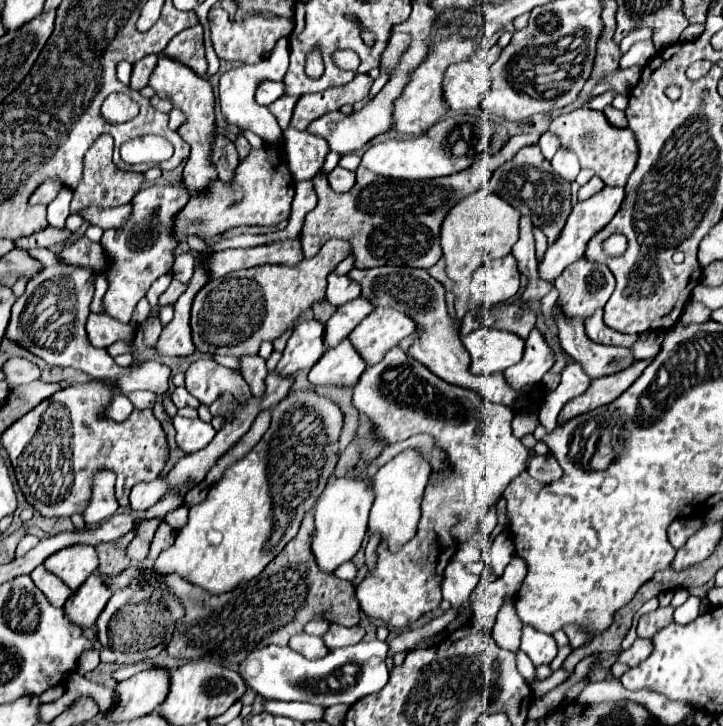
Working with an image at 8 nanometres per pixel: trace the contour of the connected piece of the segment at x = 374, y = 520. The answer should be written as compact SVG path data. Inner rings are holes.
M406 449L392 461L388 461L384 467L380 467L374 475L372 489L376 499L370 511L368 533L380 533L380 537L388 541L390 551L398 551L402 547L402 539L412 539L416 535L420 521L420 503L424 497L424 487L428 483L430 471L430 463L420 455L418 449Z

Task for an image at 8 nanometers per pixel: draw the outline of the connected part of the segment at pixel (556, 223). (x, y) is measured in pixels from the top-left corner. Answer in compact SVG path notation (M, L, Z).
M536 147L520 149L510 163L504 163L494 173L488 187L504 201L508 201L514 209L518 209L522 215L528 215L534 227L544 231L544 235L548 237L548 245L552 245L552 241L560 237L560 229L564 229L568 213L572 211L570 183L564 181L558 173L554 173L550 163L542 157L540 149Z

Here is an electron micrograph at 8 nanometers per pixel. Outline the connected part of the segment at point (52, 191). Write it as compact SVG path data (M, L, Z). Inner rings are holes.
M48 179L44 181L42 185L38 185L38 189L32 193L30 197L30 205L36 205L36 203L42 203L42 205L48 205L60 191L62 183L56 181L56 179Z

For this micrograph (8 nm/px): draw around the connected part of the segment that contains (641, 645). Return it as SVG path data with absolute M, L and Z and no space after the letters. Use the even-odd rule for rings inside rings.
M638 637L628 651L622 651L622 653L620 653L618 661L624 661L624 663L628 663L630 667L636 667L636 665L642 663L644 659L648 659L650 653L652 653L652 641Z

